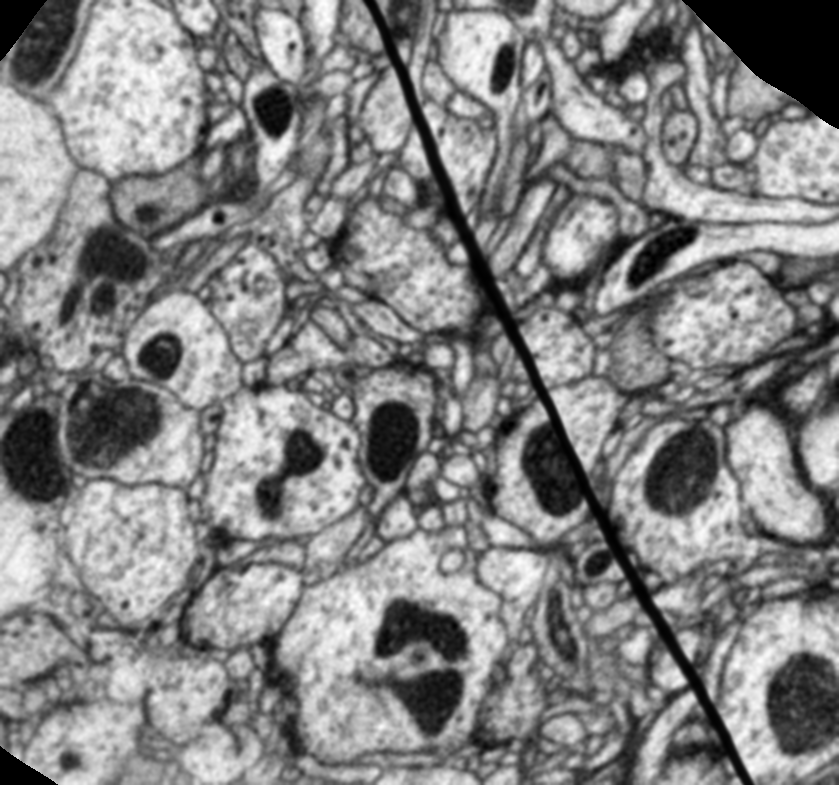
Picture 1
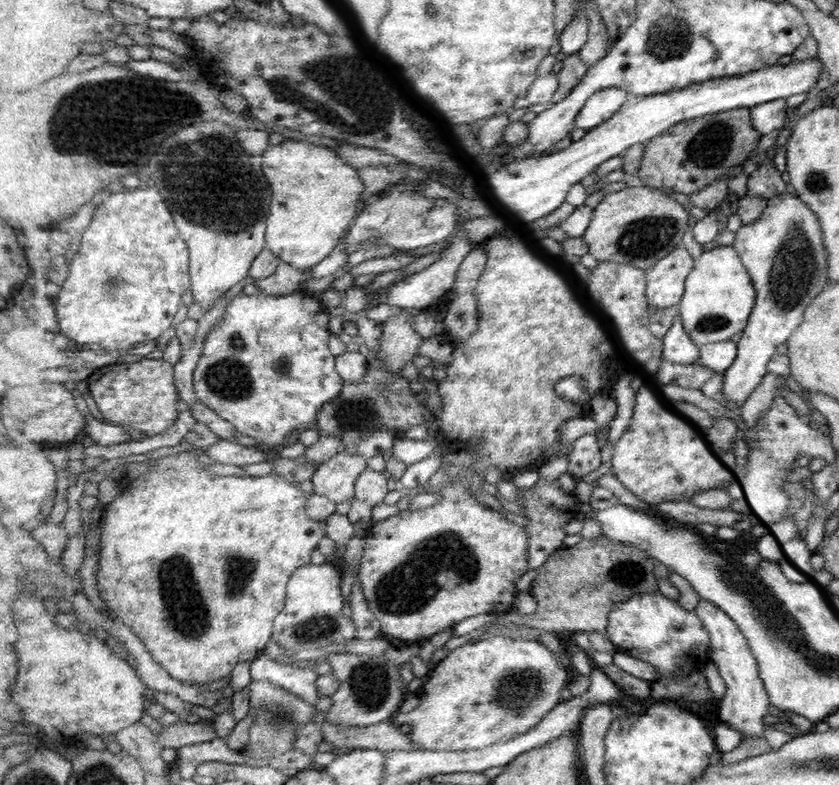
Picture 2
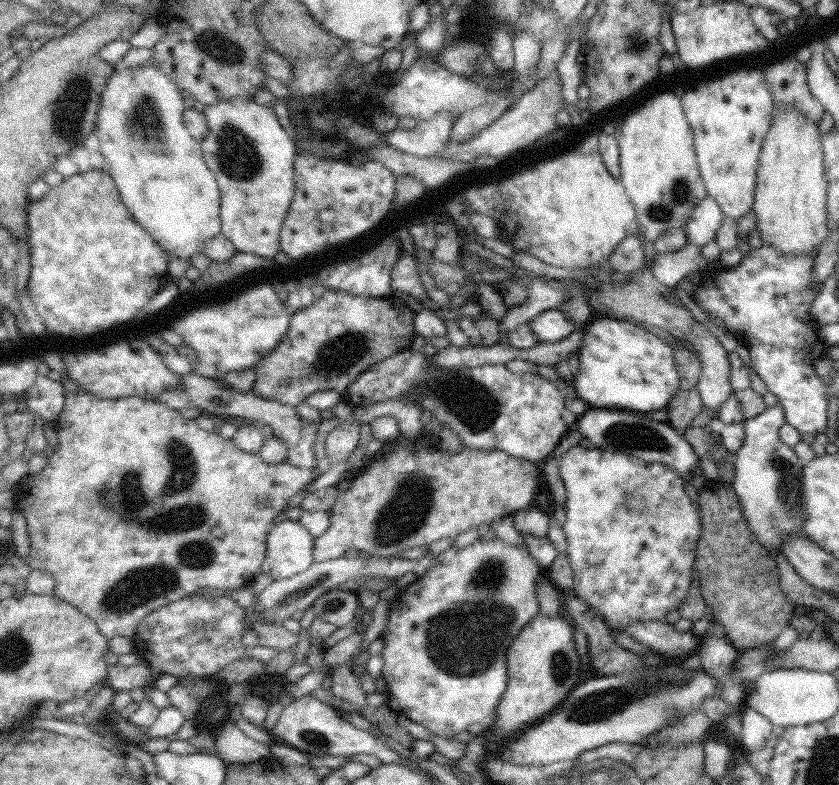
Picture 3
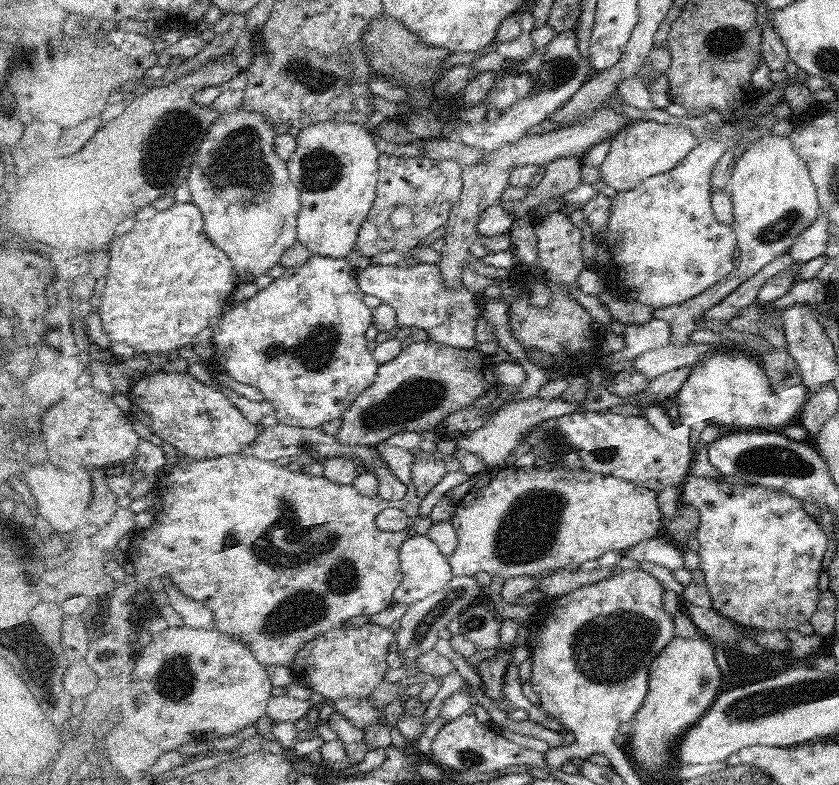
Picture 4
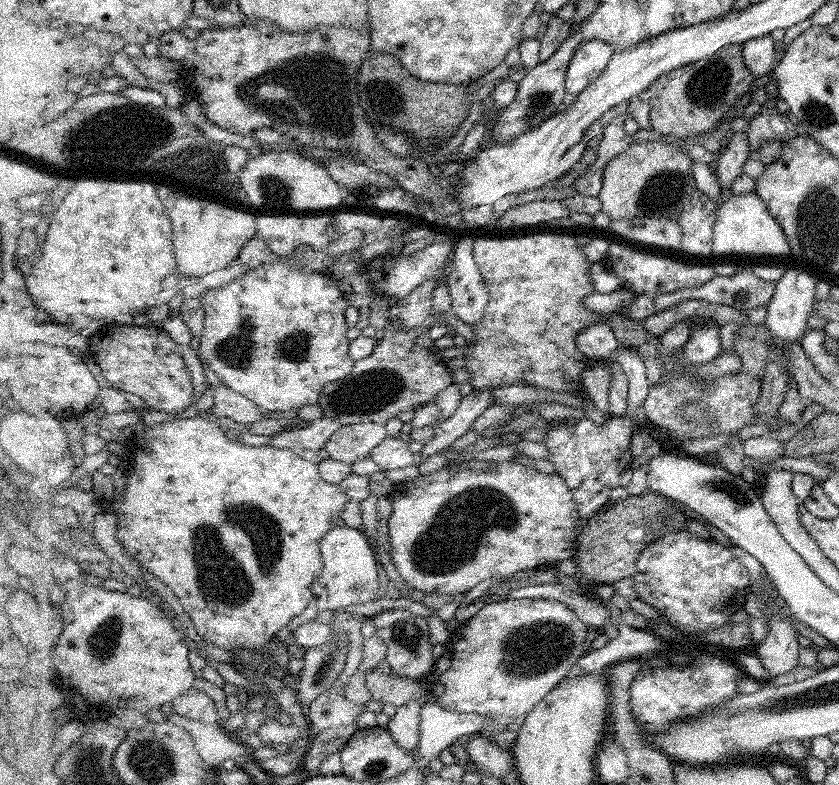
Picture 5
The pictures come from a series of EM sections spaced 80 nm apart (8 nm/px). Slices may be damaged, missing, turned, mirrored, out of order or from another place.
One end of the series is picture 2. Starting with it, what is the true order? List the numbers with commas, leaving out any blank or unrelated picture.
2, 5, 1, 4, 3

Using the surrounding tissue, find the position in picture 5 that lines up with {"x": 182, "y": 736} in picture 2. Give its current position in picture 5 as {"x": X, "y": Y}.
{"x": 239, "y": 700}

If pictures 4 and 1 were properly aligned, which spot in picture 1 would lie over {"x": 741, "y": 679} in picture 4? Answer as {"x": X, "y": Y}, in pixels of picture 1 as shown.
{"x": 797, "y": 401}

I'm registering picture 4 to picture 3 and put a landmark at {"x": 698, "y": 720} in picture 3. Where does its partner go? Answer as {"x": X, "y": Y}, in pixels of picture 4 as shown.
{"x": 838, "y": 726}

